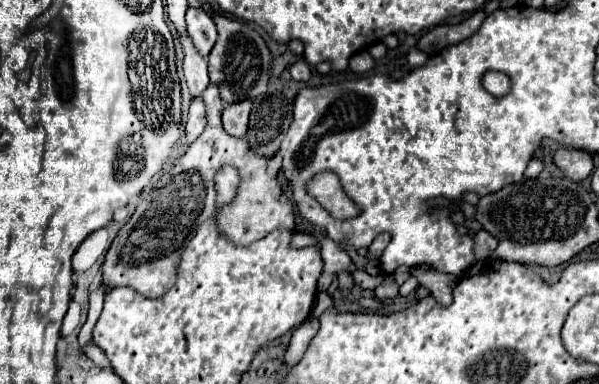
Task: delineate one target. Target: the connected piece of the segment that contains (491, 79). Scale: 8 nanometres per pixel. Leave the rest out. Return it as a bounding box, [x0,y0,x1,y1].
[482,71,511,97]

